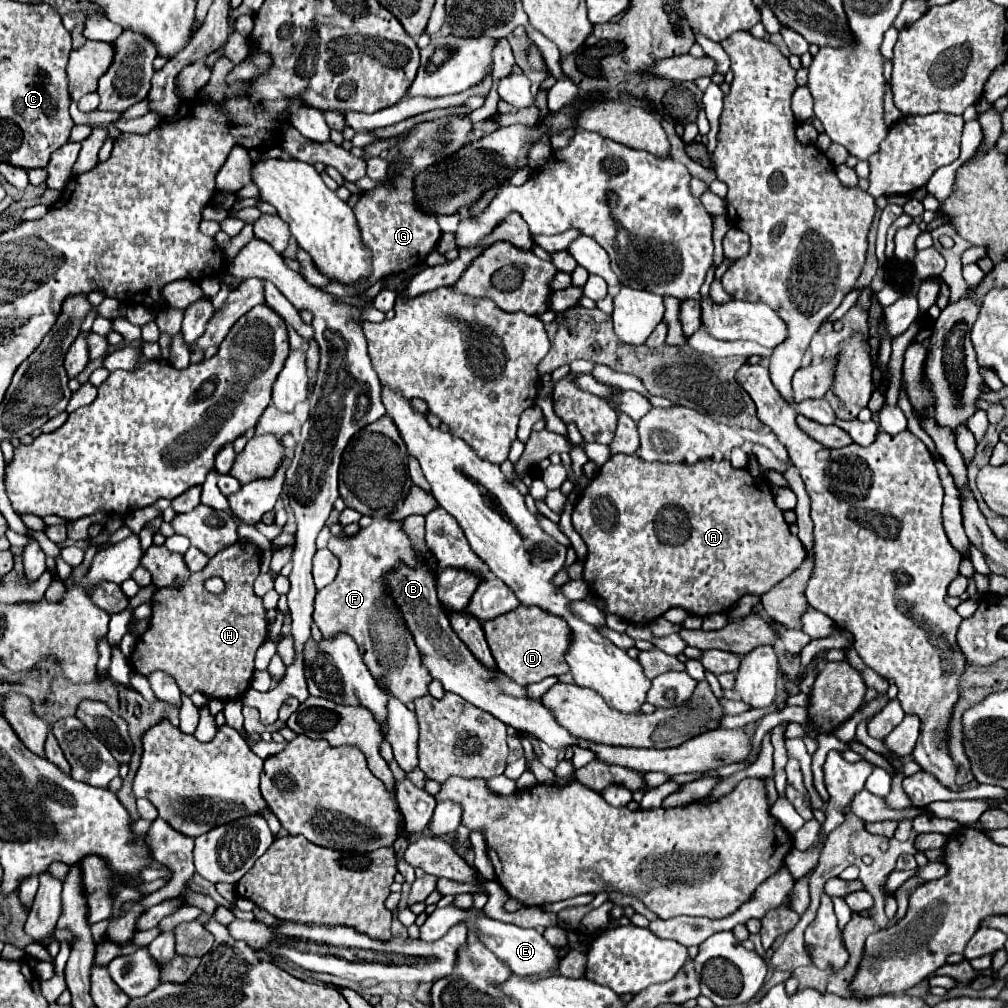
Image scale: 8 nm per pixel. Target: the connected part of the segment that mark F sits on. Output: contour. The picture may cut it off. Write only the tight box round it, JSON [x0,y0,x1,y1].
[313,518,433,704]

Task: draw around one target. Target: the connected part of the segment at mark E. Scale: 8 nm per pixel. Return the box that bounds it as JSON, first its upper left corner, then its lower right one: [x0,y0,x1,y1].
[463,906,559,976]

